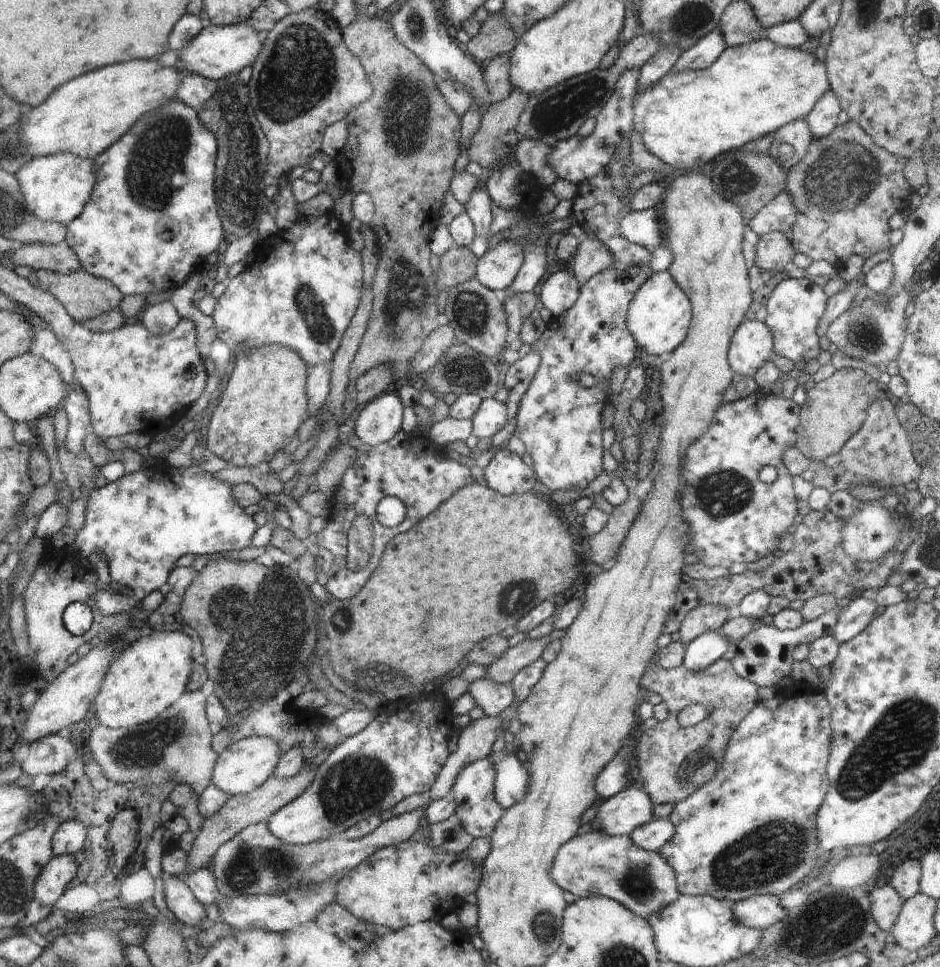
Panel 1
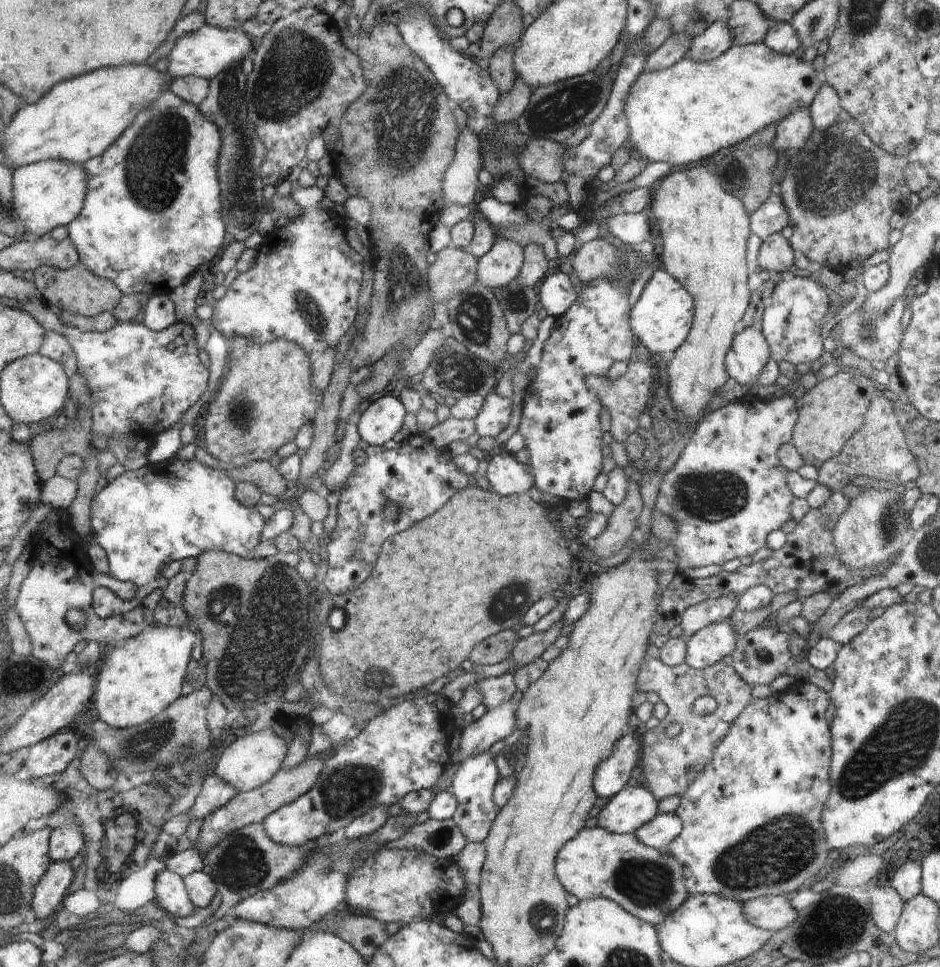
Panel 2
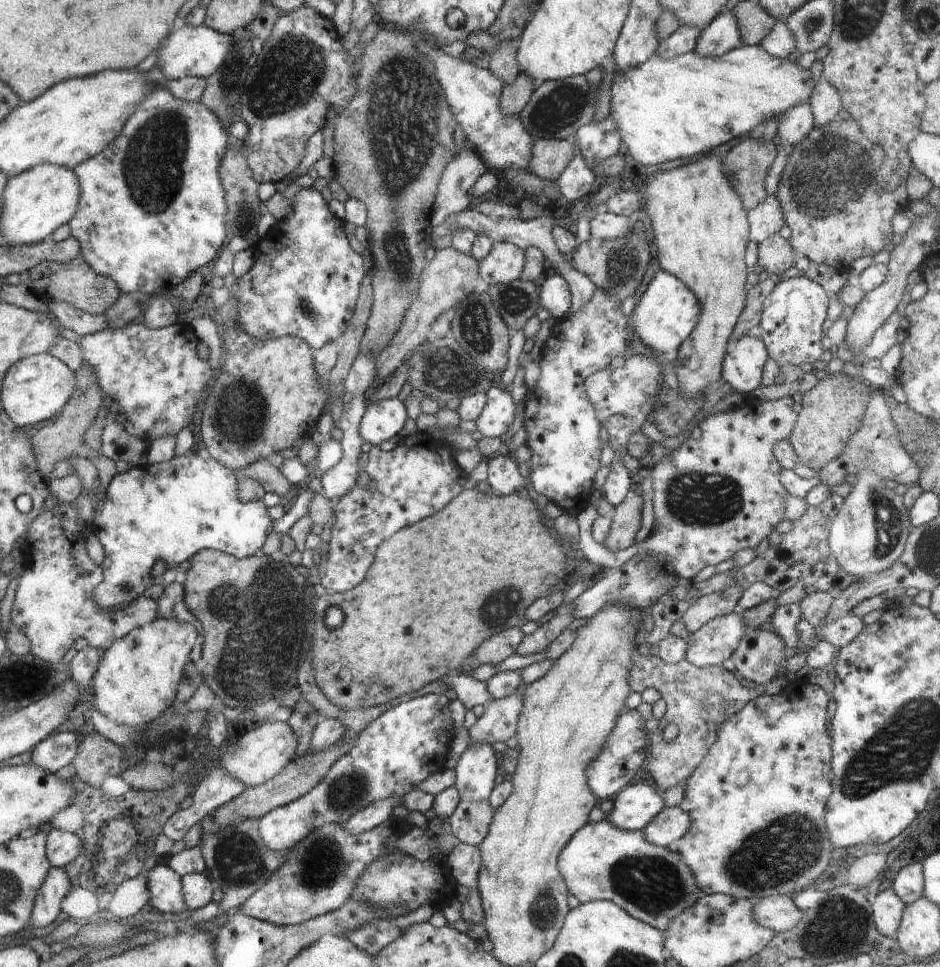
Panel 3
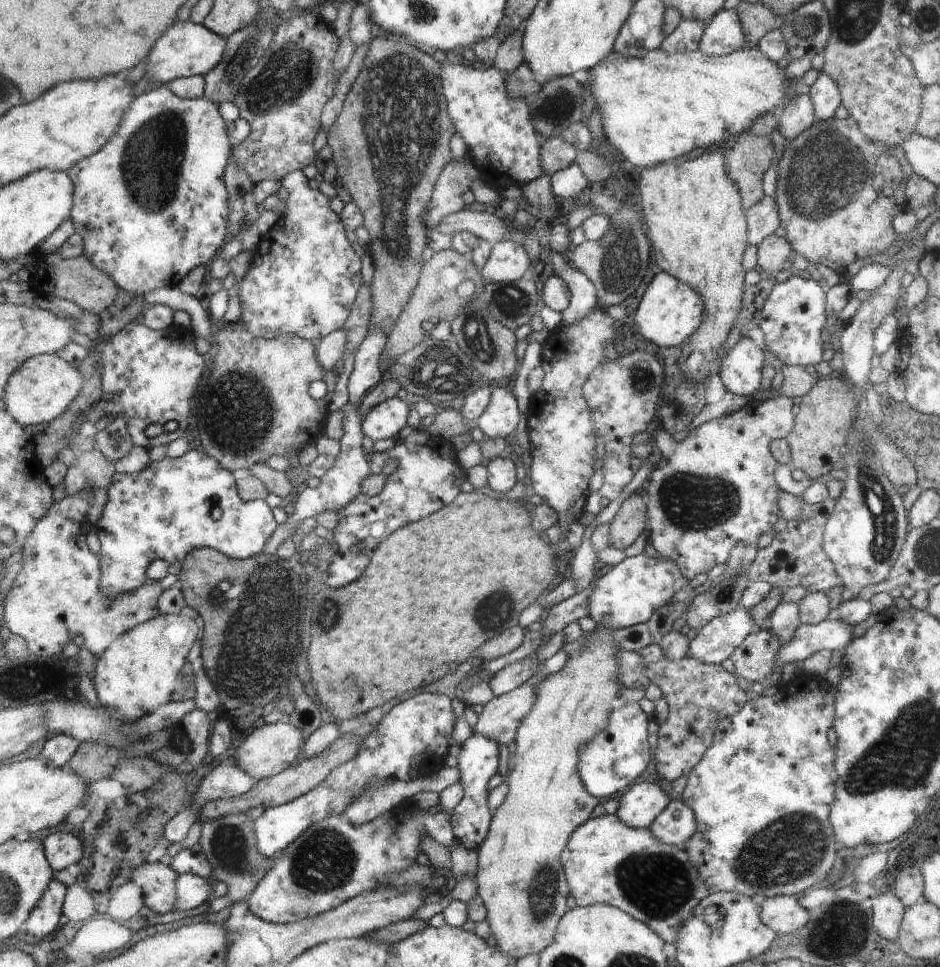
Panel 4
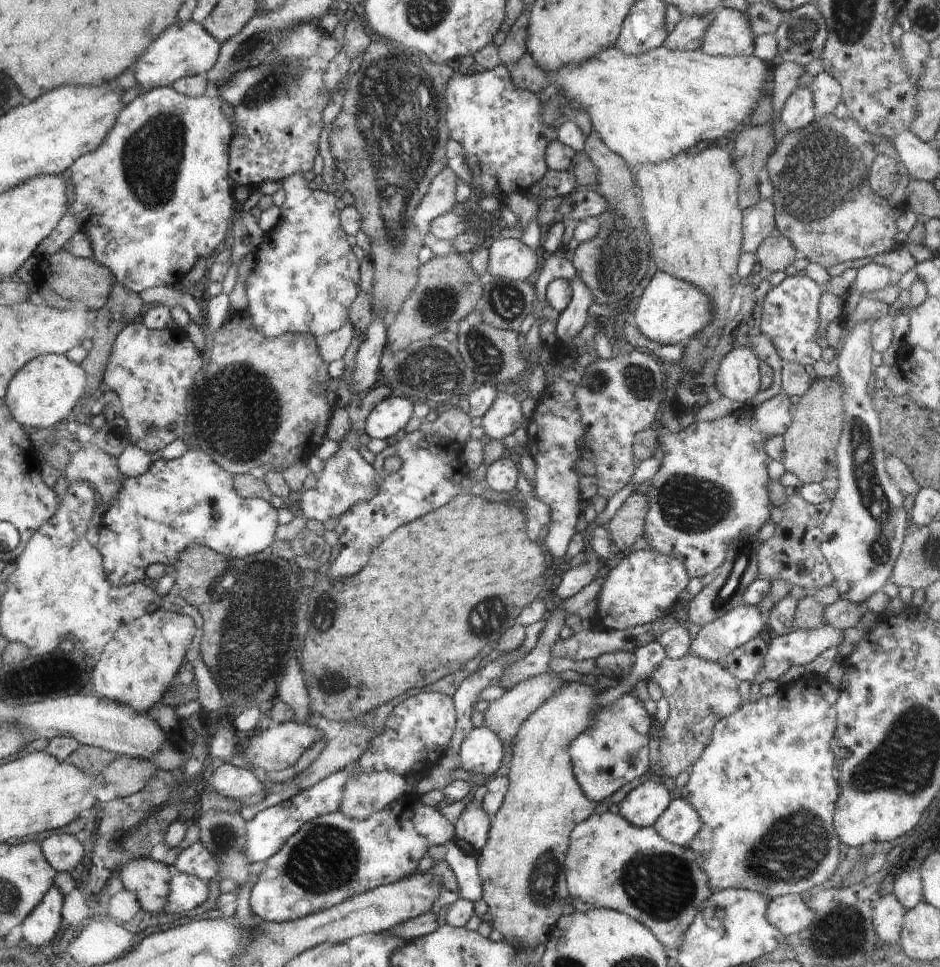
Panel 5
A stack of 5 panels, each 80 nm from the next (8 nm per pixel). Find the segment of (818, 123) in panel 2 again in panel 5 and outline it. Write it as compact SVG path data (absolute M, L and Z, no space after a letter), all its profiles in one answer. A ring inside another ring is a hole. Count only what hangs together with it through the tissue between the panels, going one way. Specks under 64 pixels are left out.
M823 72L815 76L810 88L815 102L815 114L819 117L833 114L834 108L841 100L840 83L828 73Z

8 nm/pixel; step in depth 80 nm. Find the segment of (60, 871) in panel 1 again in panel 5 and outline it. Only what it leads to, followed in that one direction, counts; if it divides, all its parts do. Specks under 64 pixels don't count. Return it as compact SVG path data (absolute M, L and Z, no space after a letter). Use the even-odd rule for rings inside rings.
M51 886L38 908L24 920L22 925L22 936L32 946L40 946L50 942L58 930L63 918L61 910L65 896L57 886Z

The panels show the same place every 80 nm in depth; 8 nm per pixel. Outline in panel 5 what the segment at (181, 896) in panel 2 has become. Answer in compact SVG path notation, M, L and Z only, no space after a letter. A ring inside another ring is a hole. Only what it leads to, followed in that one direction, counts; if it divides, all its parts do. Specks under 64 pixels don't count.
M150 856L131 860L121 872L123 886L137 894L142 910L164 912L171 894L173 870Z

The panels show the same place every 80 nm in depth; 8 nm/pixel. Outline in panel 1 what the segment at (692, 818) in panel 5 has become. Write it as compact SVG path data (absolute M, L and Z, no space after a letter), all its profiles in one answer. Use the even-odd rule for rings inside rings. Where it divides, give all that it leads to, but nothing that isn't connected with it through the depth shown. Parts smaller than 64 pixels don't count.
M654 820L639 826L629 834L632 842L647 851L659 850L674 836L675 828L670 820Z

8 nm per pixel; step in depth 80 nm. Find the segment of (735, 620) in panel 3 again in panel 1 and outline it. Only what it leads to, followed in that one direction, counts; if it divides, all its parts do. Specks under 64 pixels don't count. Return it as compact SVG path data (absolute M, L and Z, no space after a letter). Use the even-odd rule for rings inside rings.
M718 631L697 636L685 646L683 664L689 671L701 671L721 659L732 646L732 641Z

